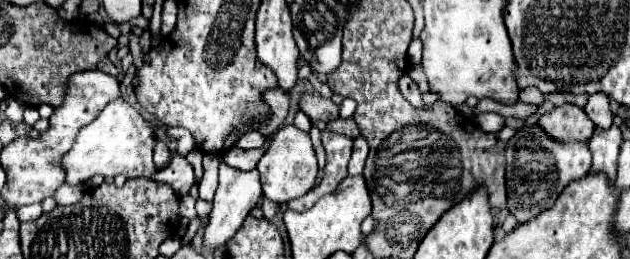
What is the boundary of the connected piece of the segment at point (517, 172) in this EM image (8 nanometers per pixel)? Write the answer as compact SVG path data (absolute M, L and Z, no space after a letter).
M537 125L517 131L507 145L507 209L519 223L531 221L539 213L547 211L561 191L575 179L581 179L591 169L591 153L587 145L567 143L559 145L551 141Z

